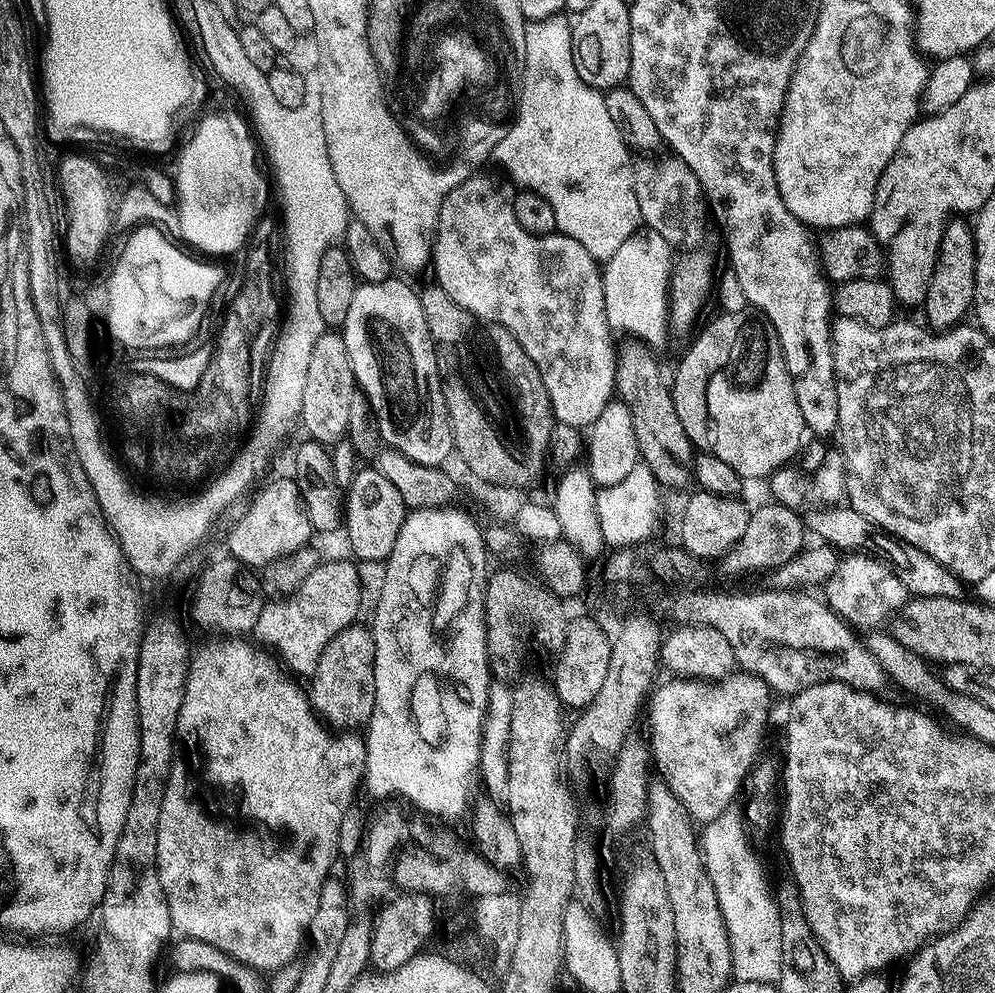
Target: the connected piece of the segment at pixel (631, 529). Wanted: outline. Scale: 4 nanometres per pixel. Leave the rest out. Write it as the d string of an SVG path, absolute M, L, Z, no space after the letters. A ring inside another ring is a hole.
M638 466L609 488L602 488L596 494L598 522L602 526L602 538L609 549L640 546L660 528L660 495L662 489L657 484L650 469Z

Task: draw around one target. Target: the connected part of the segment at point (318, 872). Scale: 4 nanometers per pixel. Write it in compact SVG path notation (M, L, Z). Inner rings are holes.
M224 638L219 642L221 644L202 649L197 656L195 653L188 666L185 694L178 711L176 754L172 757L170 778L162 798L162 814L158 814L156 869L169 904L173 929L180 932L181 937L210 942L210 946L218 946L218 950L230 958L261 973L271 974L276 968L293 963L300 947L303 944L305 947L306 933L318 910L322 886L333 875L332 863L338 860L338 830L341 829L342 816L354 804L356 787L359 789L364 779L368 745L361 737L360 740L356 737L359 735L333 734L329 731L312 711L305 689L291 684L281 665L267 651L257 650L251 643L243 644L245 641L240 638Z

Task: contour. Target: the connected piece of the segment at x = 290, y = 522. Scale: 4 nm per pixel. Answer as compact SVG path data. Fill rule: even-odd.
M292 478L272 480L262 488L251 497L252 505L245 510L244 516L237 518L236 525L228 532L227 555L248 570L262 570L275 560L294 554L314 536L304 500Z

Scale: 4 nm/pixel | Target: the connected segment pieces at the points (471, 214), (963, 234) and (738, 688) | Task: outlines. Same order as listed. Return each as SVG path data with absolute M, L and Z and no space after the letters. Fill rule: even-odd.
M473 174L465 178L458 186L454 186L444 195L442 206L438 210L438 218L436 219L436 234L432 242L432 254L430 257L430 268L436 271L434 276L435 283L442 286L442 290L446 290L446 294L450 294L450 298L454 298L454 302L458 302L458 306L462 306L477 321L487 323L501 323L510 330L514 337L518 338L518 342L522 344L522 349L530 356L538 368L538 373L542 376L549 394L550 406L555 416L555 422L566 423L579 430L587 429L598 418L598 414L602 414L602 410L606 410L606 406L613 399L616 390L616 358L618 355L617 345L612 345L614 333L606 318L606 306L604 305L604 278L602 275L601 265L596 259L588 253L586 246L582 246L582 242L574 242L574 238L553 234L550 236L535 236L526 230L522 230L522 226L518 226L518 218L514 218L511 203L507 199L503 200L498 193L492 189L492 184L486 177L481 174Z
M954 218L949 221L944 228L944 237L938 250L938 258L934 266L934 274L930 278L930 286L924 295L922 311L928 321L927 327L932 330L947 330L955 328L965 319L964 316L973 311L976 298L976 233L971 227L964 225L965 221L960 218Z
M743 670L733 671L732 675L724 680L717 682L705 682L702 680L685 680L683 678L669 679L669 684L664 684L655 689L651 693L650 699L646 704L646 720L648 716L648 736L646 735L646 743L650 753L650 764L656 772L659 779L665 786L670 789L673 794L686 806L689 816L696 822L709 822L718 818L726 809L733 807L736 795L740 792L740 787L745 787L746 781L749 779L750 773L757 761L756 751L760 748L760 738L764 732L764 727L768 724L768 696L770 697L770 689L766 682L762 682L757 676L752 676Z

